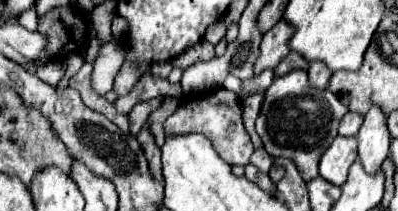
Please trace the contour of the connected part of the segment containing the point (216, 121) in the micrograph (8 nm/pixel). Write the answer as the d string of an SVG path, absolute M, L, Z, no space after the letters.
M225 87L211 91L209 95L183 99L179 103L177 111L173 115L169 115L167 121L163 123L163 131L167 137L203 133L205 137L211 139L211 143L215 145L215 151L231 165L247 165L251 153L255 151L251 137L243 123L243 107L239 105L239 97L233 91L227 91Z

